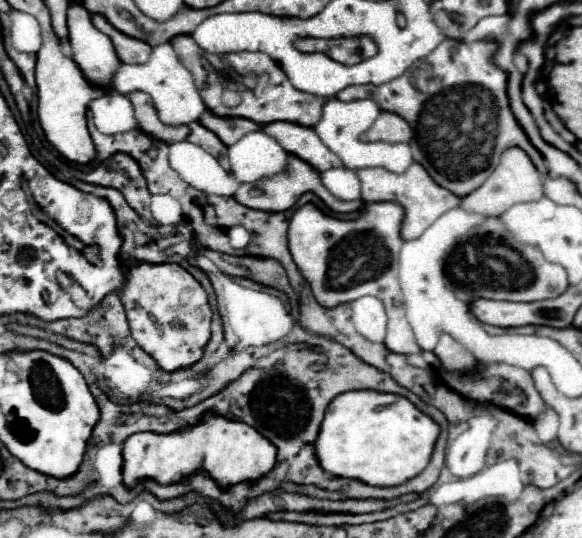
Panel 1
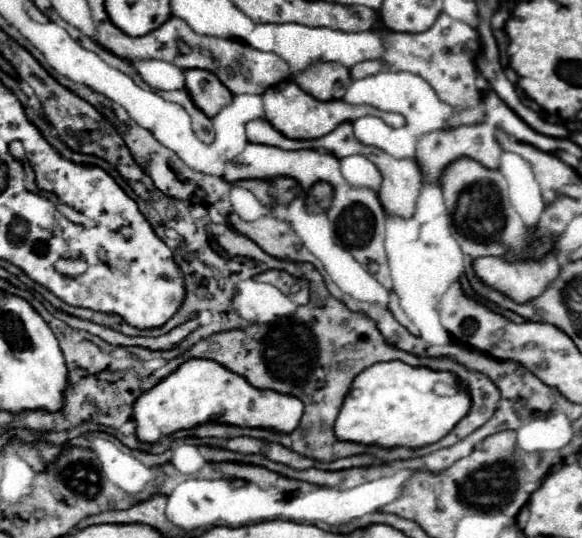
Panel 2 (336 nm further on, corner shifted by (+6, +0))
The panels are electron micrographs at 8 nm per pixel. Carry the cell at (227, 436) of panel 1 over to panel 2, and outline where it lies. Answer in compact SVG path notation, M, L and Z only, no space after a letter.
M211 360L183 362L171 376L161 380L149 392L143 392L133 406L133 420L137 424L135 436L147 444L155 444L159 438L177 430L189 430L207 424L209 420L241 428L265 428L279 434L291 434L301 416L301 400L271 390L257 390L245 378Z

